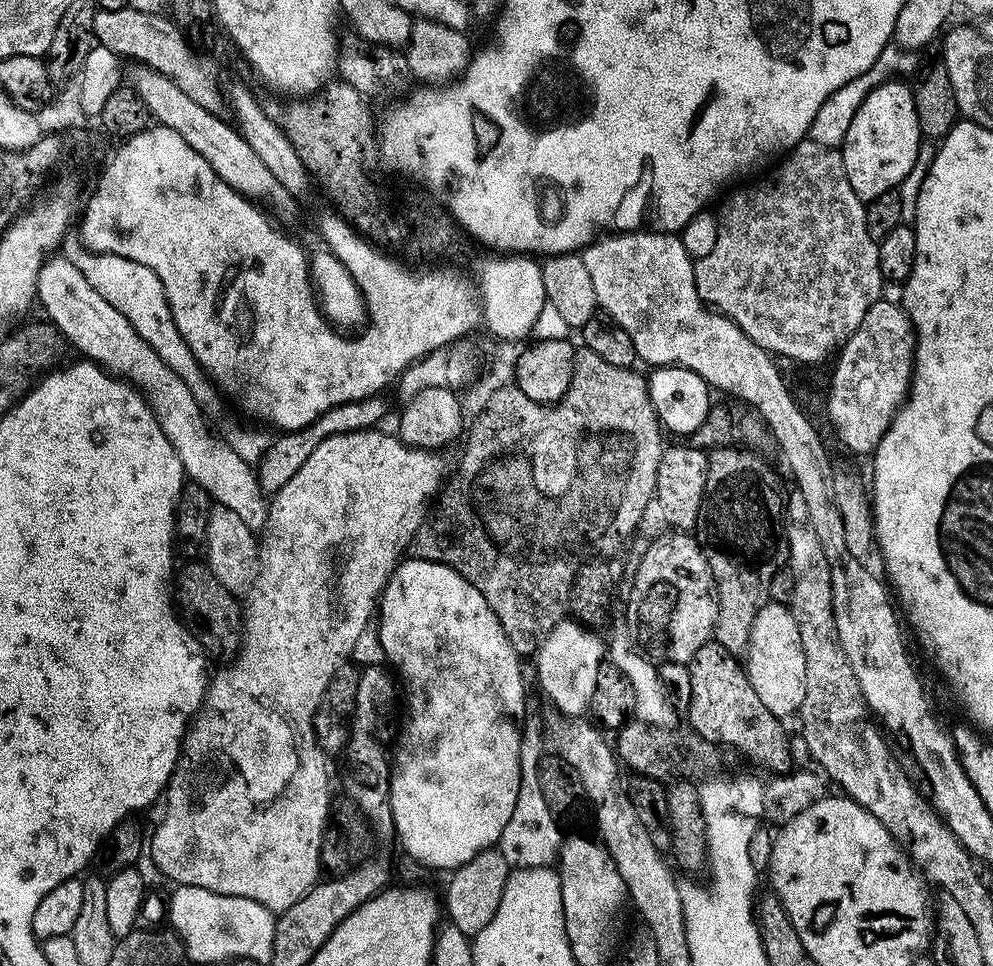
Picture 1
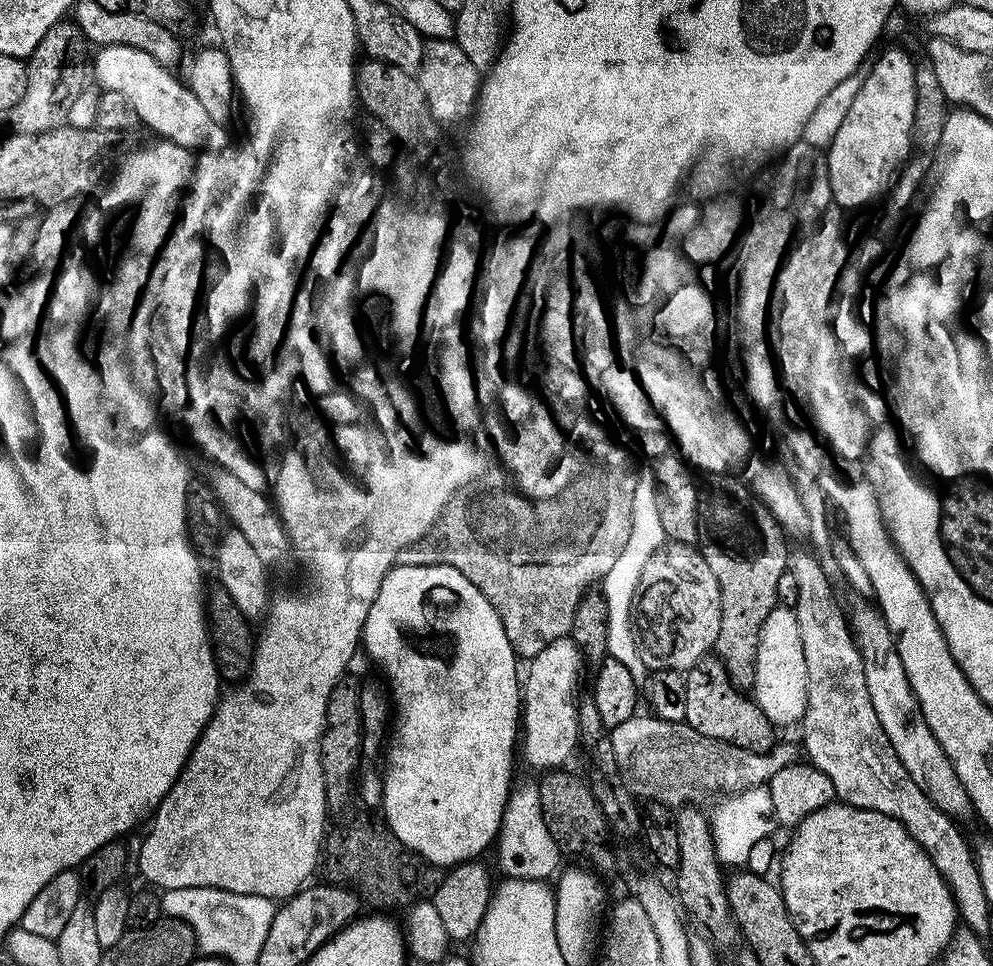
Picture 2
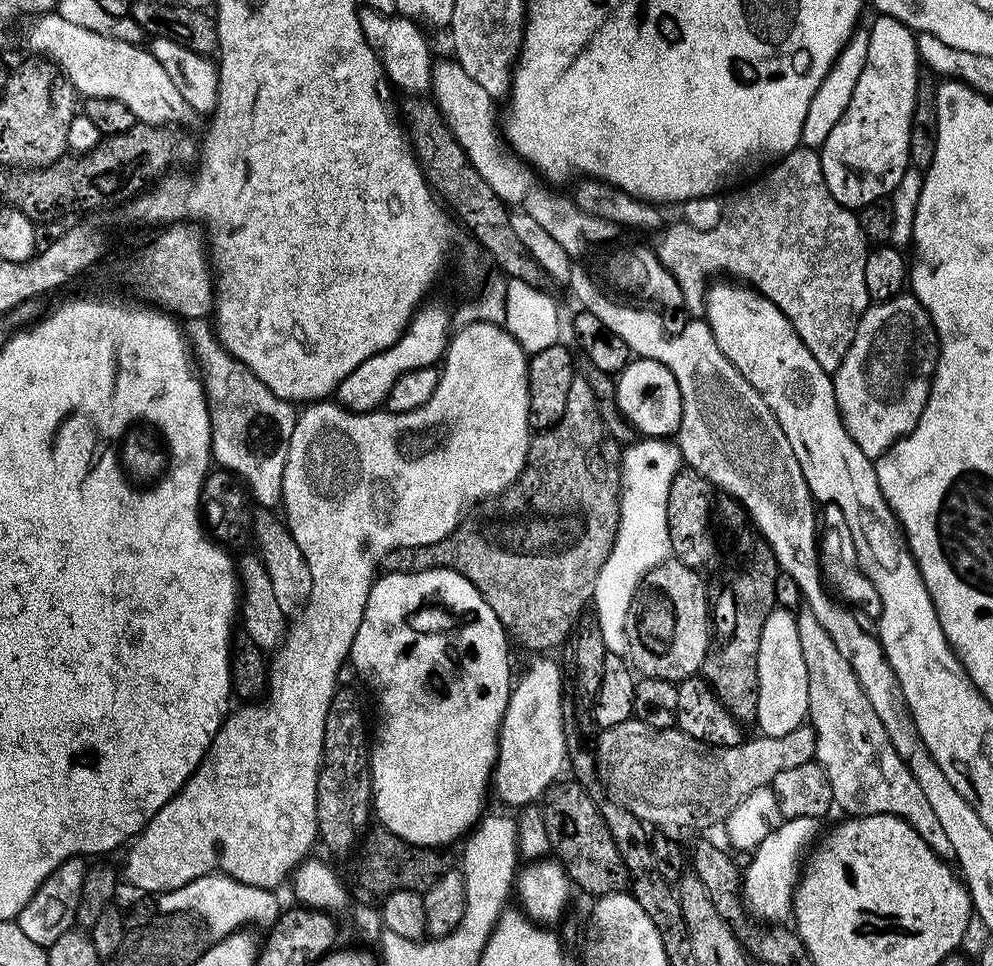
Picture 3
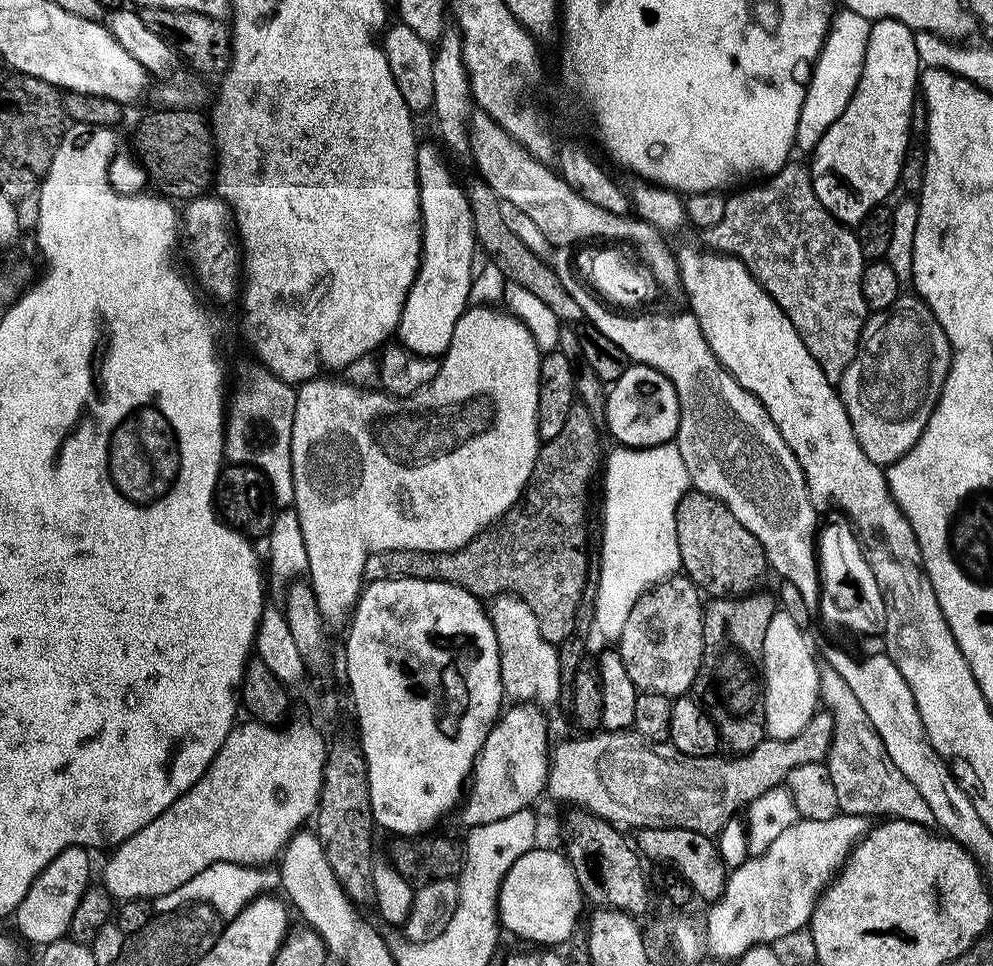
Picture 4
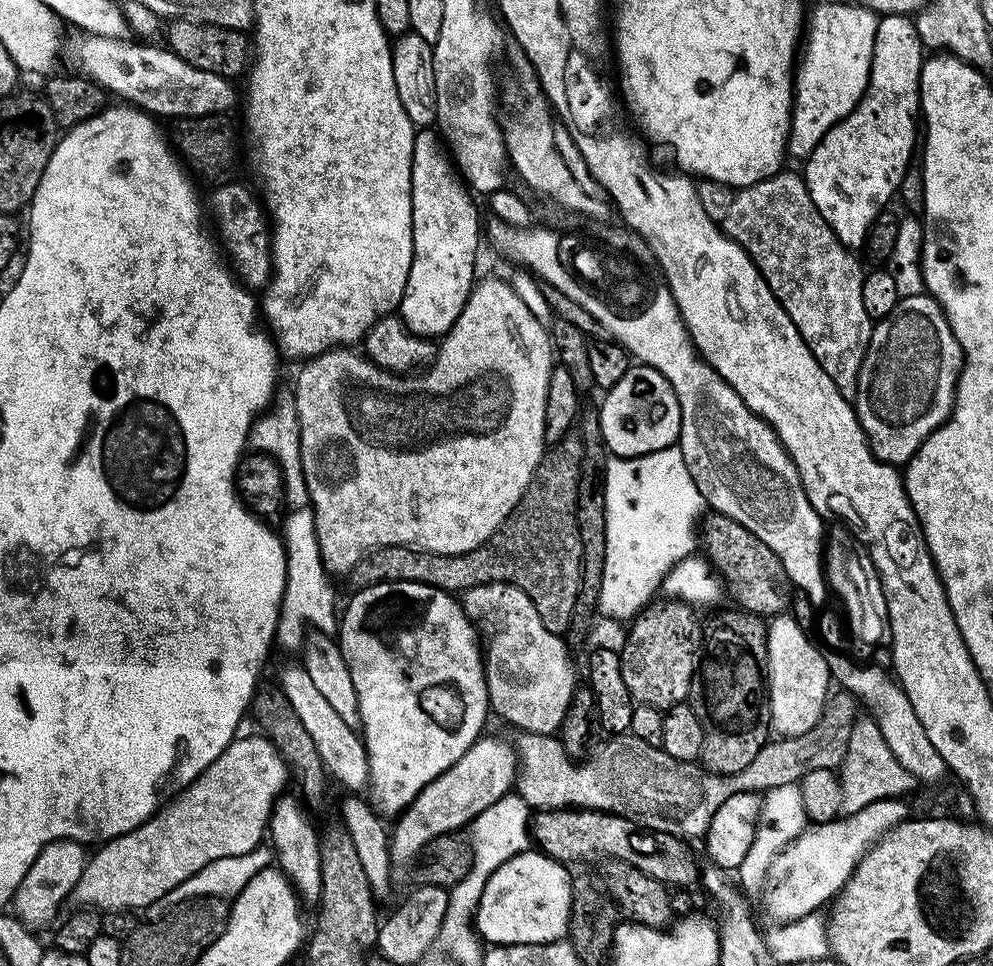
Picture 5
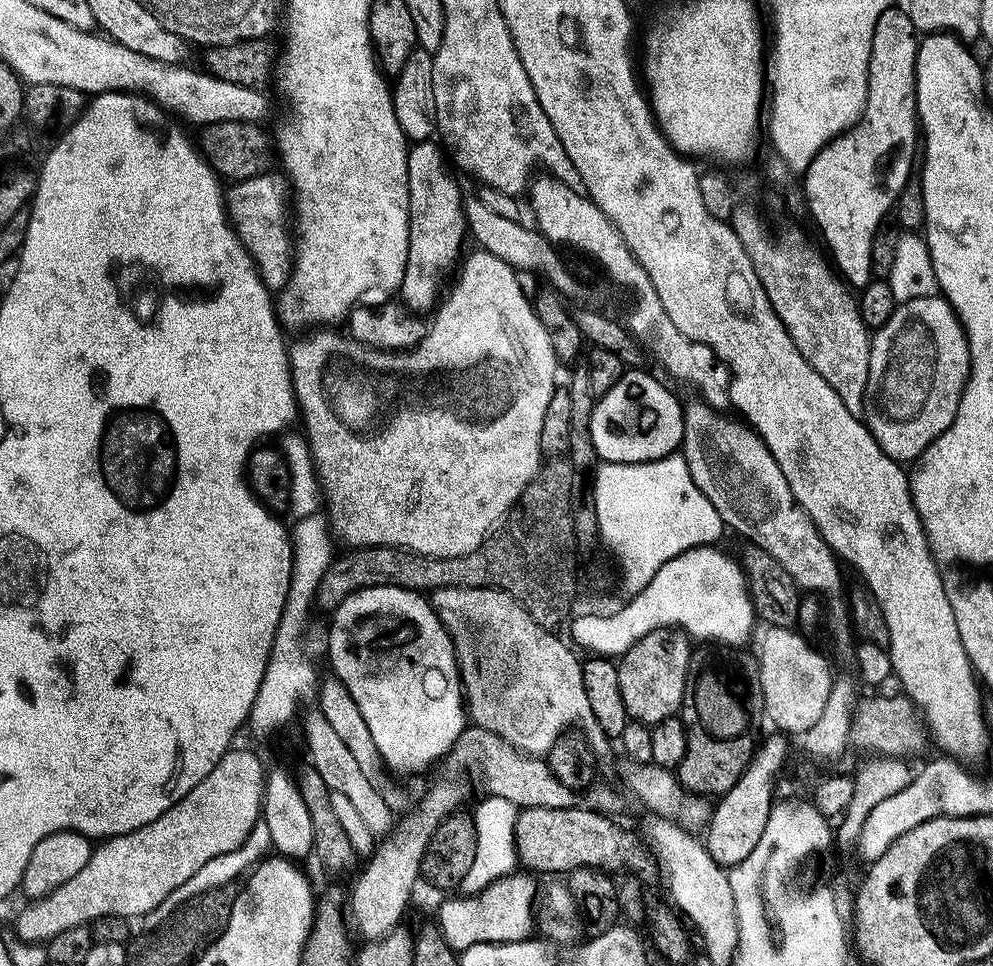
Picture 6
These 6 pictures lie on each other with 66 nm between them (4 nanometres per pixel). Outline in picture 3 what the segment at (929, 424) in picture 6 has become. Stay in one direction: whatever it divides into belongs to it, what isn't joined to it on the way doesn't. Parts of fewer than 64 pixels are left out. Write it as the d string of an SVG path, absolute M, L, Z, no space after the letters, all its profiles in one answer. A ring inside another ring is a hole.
M901 294L892 300L869 303L843 364L832 376L840 417L844 419L850 438L858 442L858 450L862 450L862 454L879 458L893 444L915 430L932 389L932 375L936 373L936 359L939 357L940 342L936 338L936 327L932 325L928 311L915 296Z

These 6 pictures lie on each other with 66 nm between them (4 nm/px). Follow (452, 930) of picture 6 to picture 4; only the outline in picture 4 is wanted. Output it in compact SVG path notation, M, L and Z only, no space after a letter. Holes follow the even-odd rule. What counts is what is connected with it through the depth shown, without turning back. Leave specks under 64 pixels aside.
M535 846L526 851L506 873L498 896L501 927L514 935L552 948L570 939L584 907L577 874L563 851Z

